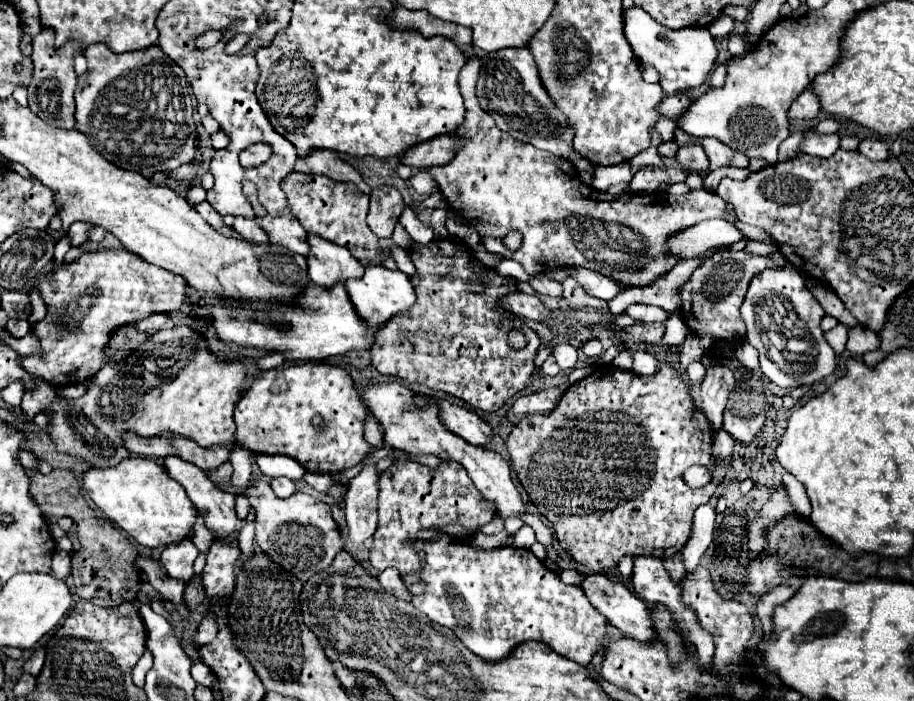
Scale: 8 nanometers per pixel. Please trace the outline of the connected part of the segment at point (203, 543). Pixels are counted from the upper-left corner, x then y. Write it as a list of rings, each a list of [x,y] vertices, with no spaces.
[[[198,510],[196,511],[196,524],[194,526],[194,532],[191,539],[200,553],[207,552],[213,543],[213,538],[210,531],[204,524],[203,516],[198,512]]]

